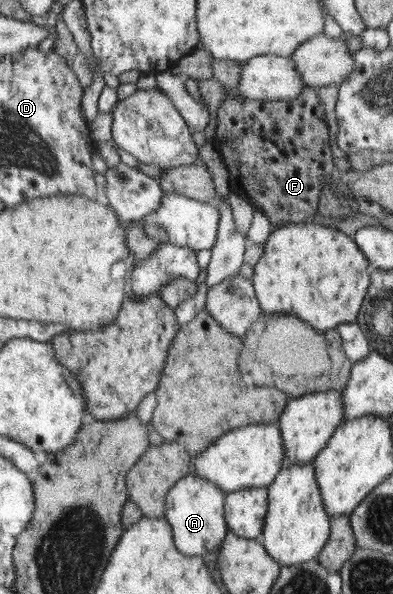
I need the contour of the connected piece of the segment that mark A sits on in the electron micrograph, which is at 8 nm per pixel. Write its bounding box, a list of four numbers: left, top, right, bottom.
[164,471,230,557]

